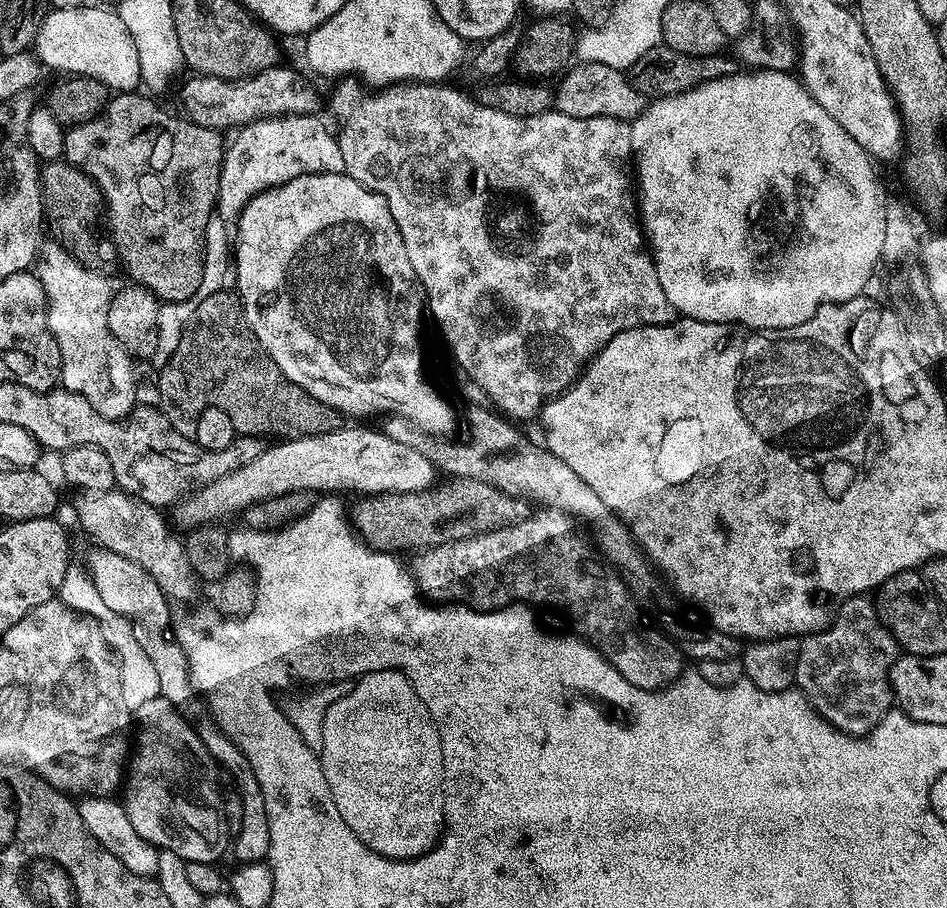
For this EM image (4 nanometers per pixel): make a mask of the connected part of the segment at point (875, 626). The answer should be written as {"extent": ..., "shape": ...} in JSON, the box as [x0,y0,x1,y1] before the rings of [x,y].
{"extent":[795,595,900,736],"shape":[[[867,595],[852,596],[839,609],[833,621],[821,632],[800,640],[795,685],[811,701],[812,707],[828,724],[849,736],[864,736],[881,720],[895,703],[891,674],[900,655],[900,647],[891,631],[876,634],[885,627],[879,609],[868,601]]]}

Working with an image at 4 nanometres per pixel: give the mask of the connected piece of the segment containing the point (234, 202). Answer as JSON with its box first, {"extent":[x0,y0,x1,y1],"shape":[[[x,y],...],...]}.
{"extent":[216,125,345,226],"shape":[[[245,125],[233,135],[235,136],[234,140],[230,140],[225,149],[223,166],[219,176],[216,212],[229,226],[237,223],[241,212],[249,201],[266,189],[280,187],[306,173],[325,172],[327,168],[332,168],[332,166],[334,166],[334,173],[340,173],[340,164],[345,164],[343,160],[340,160],[342,156],[340,143],[332,132],[320,136],[320,152],[316,152],[316,156],[296,156],[296,160],[276,160],[276,152],[274,152],[274,160],[272,160],[270,144],[266,144],[266,146],[260,144],[260,138],[258,138],[258,142],[252,144],[252,140],[256,140],[256,132],[260,136],[258,128],[260,126],[256,125],[254,130],[249,130]]]}

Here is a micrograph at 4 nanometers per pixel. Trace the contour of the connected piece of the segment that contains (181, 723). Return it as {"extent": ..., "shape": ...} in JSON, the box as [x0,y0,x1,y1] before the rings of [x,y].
{"extent":[122,694,230,865],"shape":[[[161,694],[143,702],[134,712],[134,743],[130,748],[130,759],[122,781],[122,803],[131,825],[155,849],[170,852],[173,857],[184,862],[215,865],[219,856],[223,852],[227,853],[230,848],[230,837],[220,809],[220,790],[216,776],[218,765],[200,740],[199,731],[195,727],[192,729],[180,712],[183,711]]]}

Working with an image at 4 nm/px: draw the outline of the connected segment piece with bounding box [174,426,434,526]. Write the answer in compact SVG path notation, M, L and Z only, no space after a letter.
M345 426L330 434L281 439L273 448L272 445L265 447L254 462L185 495L174 510L178 523L195 526L223 521L223 516L231 512L240 514L252 504L298 490L317 494L328 494L332 490L351 494L359 489L371 489L375 494L417 492L431 487L433 482L433 466L418 454L418 450L394 442L394 438L382 430L376 429L375 432L372 428Z

